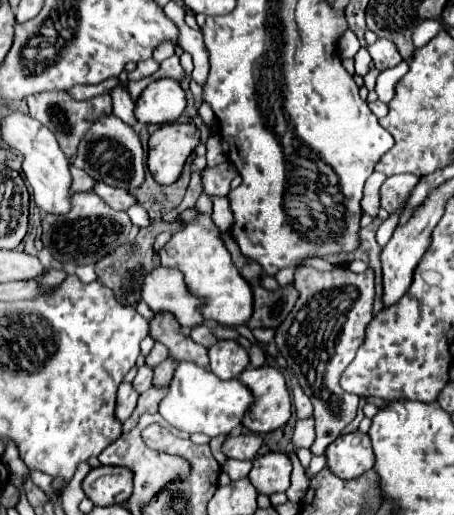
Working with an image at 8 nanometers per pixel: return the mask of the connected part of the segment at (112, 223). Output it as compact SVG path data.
M69 166L73 182L71 182L71 190L73 192L85 192L85 194L71 194L71 202L73 208L69 210L69 214L41 214L41 242L43 246L53 254L55 260L63 262L63 264L73 264L73 266L81 266L81 264L95 264L99 262L103 256L107 256L109 252L113 252L115 248L123 246L127 242L129 230L131 230L131 220L125 212L117 212L117 210L127 210L129 206L135 204L135 198L129 192L123 192L119 188L113 186L105 186L103 182L97 182L97 186L93 188L95 180L89 178L83 170Z

